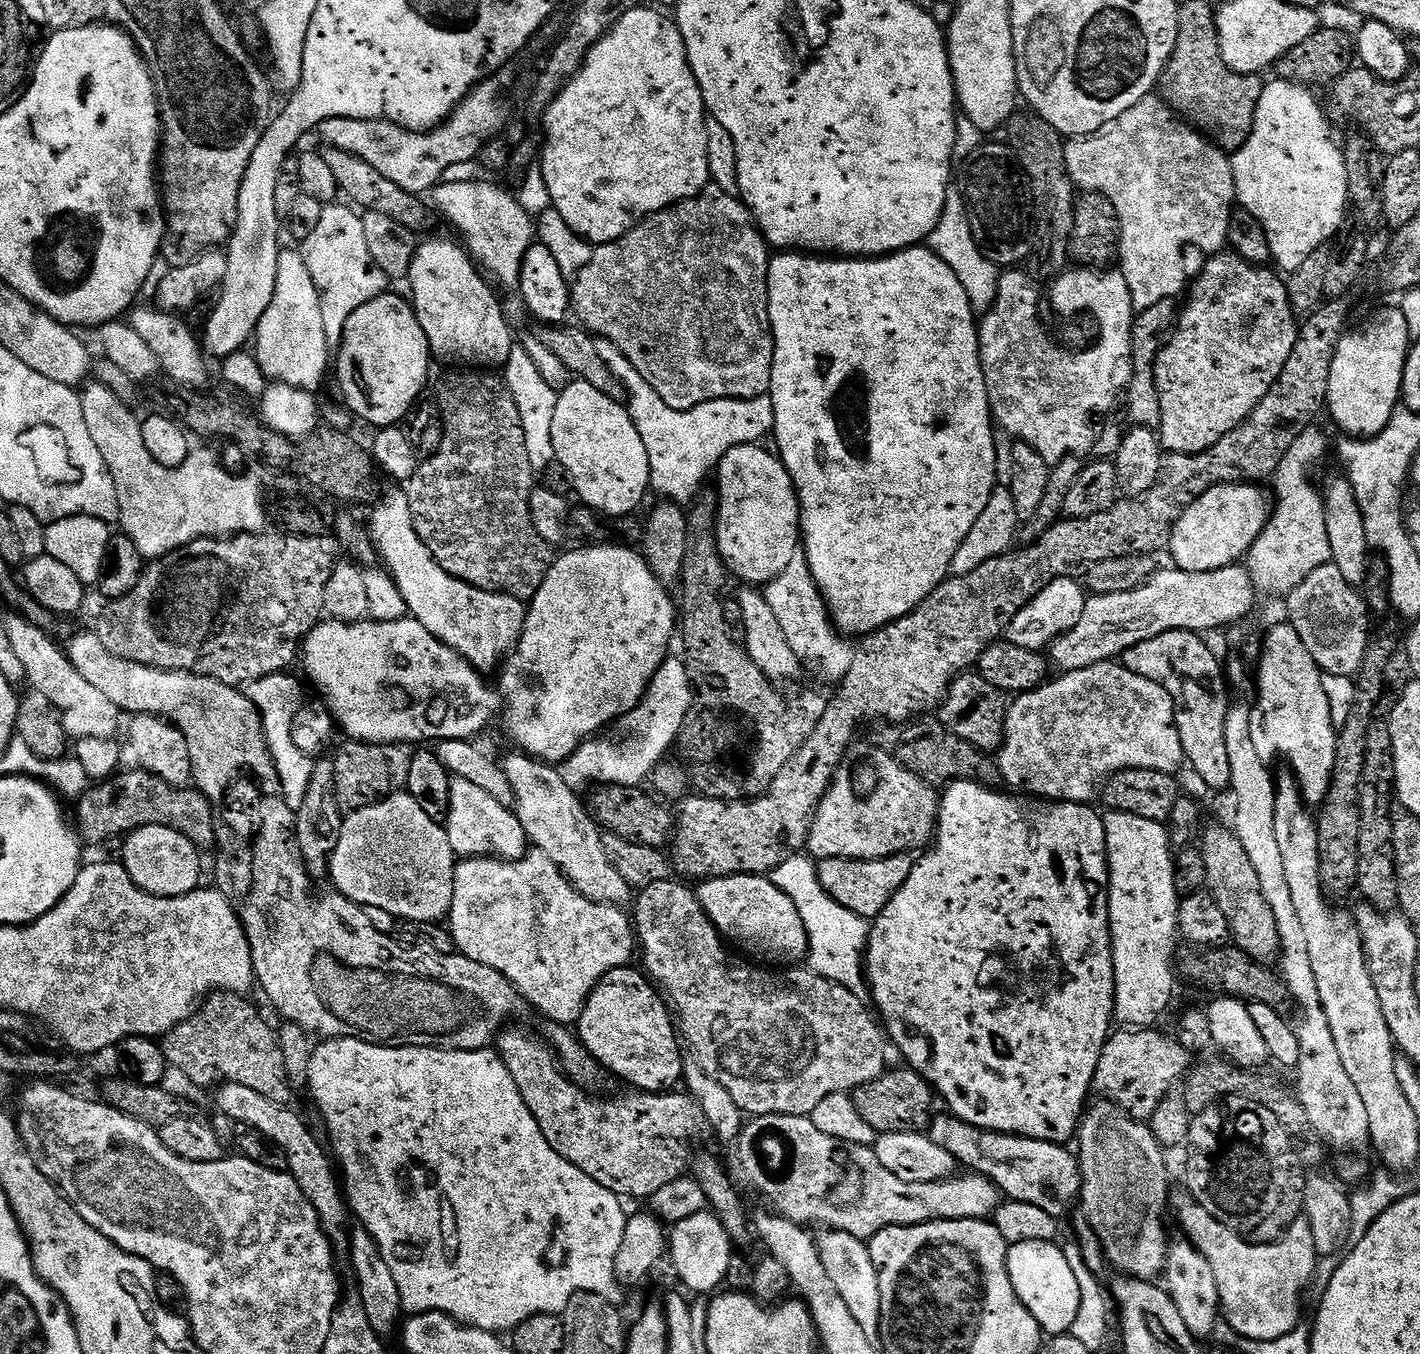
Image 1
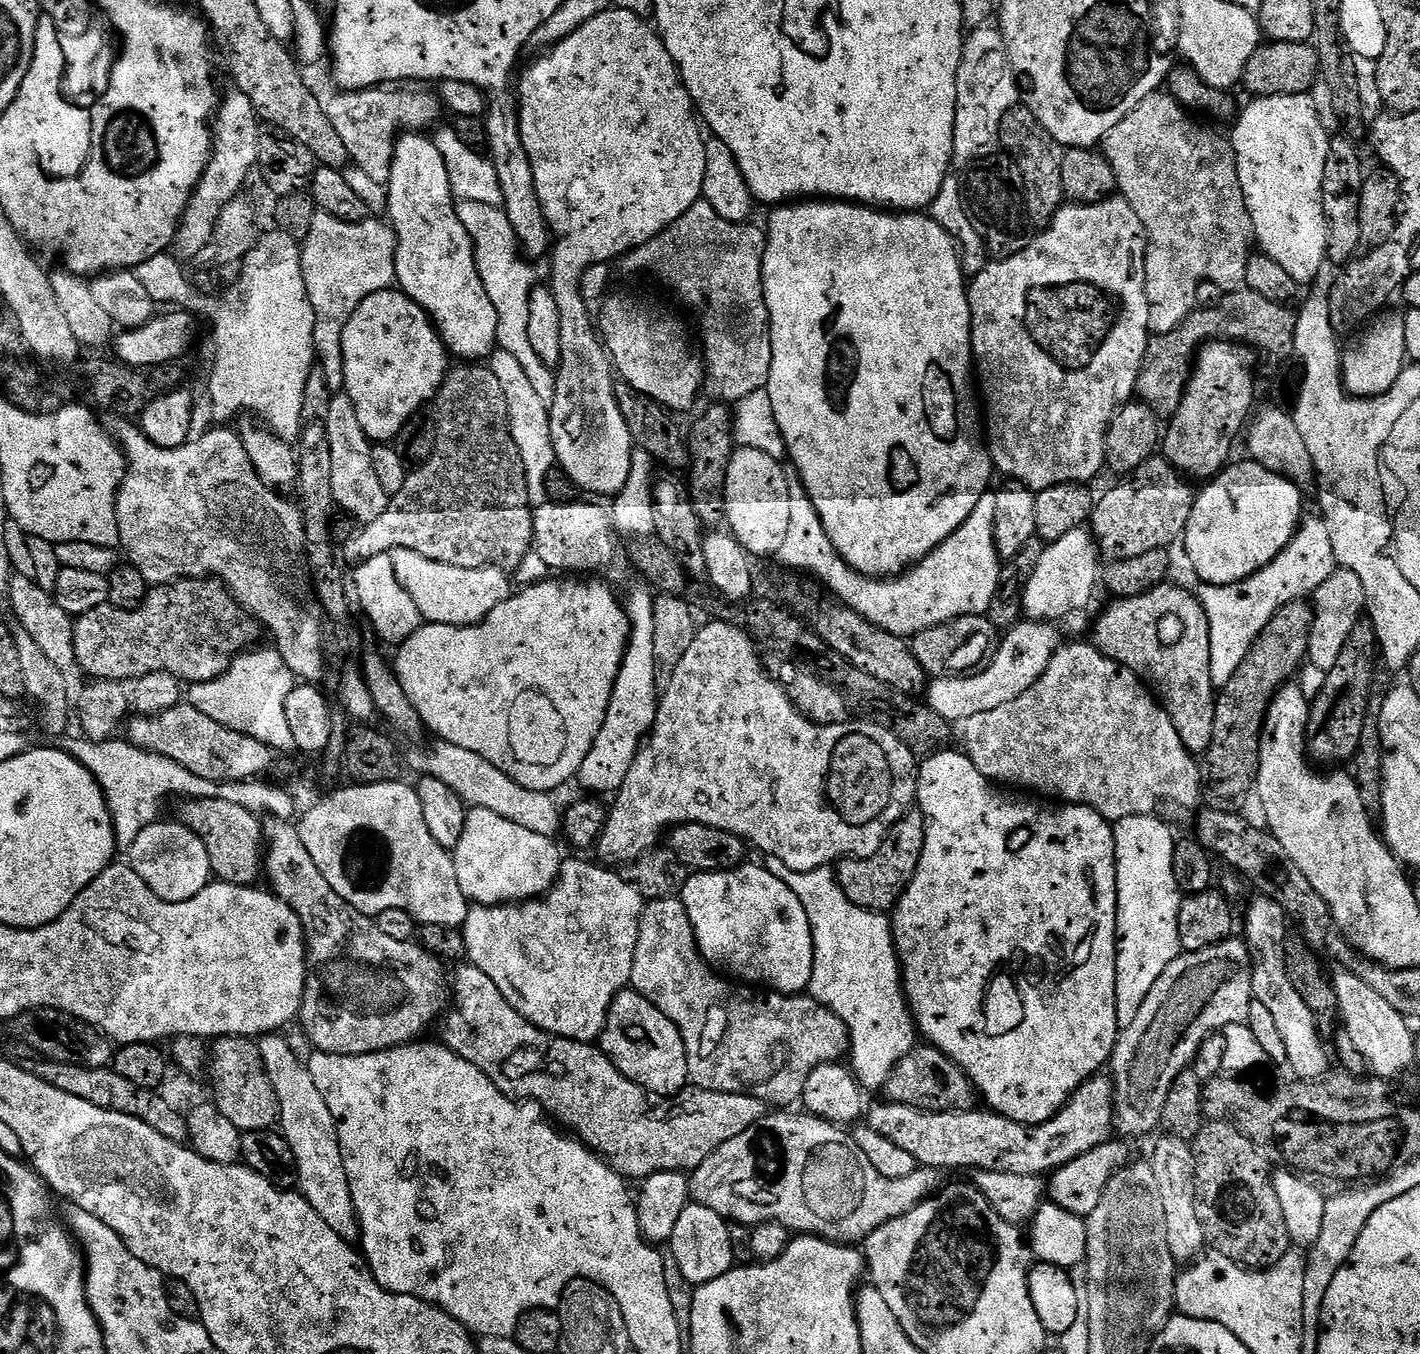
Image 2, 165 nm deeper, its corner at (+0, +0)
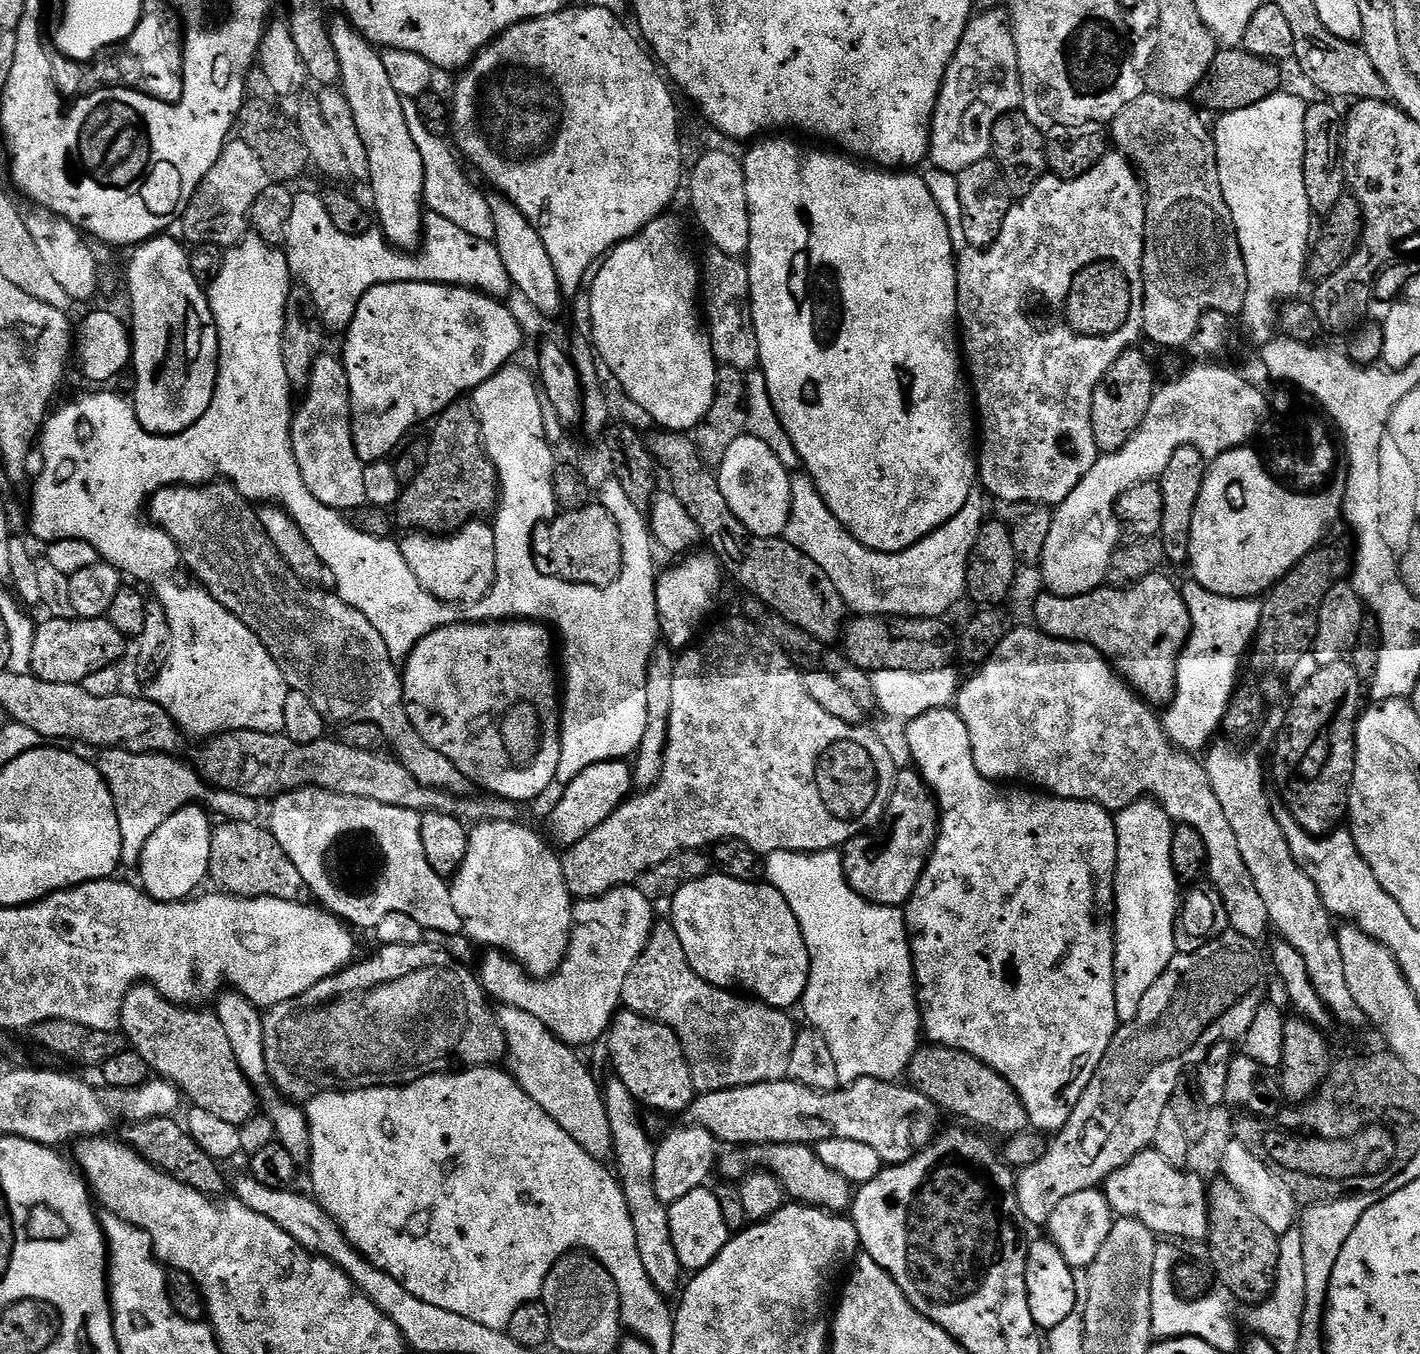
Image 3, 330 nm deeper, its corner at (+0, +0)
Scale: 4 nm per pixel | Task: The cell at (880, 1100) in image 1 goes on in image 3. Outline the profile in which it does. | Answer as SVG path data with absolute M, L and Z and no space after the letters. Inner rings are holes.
M945 1044L921 1047L912 1057L906 1080L911 1087L926 1094L926 1098L933 1100L945 1113L965 1116L969 1125L982 1130L989 1128L1003 1138L1019 1136L1021 1132L1029 1131L1028 1111L1017 1094L1015 1085L1001 1072L996 1072L989 1064L977 1056L971 1056L969 1052L947 1048Z

